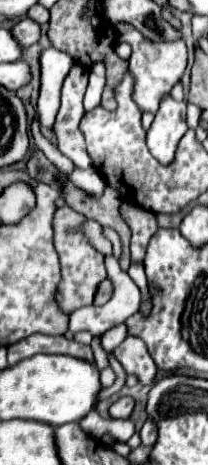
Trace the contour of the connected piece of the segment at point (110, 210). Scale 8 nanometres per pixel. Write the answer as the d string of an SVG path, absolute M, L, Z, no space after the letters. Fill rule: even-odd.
M68 182L68 186L62 190L62 194L64 194L64 200L68 202L68 206L72 210L84 214L86 218L100 222L102 226L114 228L120 234L120 240L122 240L122 246L124 246L124 252L122 252L122 258L120 258L120 268L128 270L128 266L130 266L130 234L132 232L120 218L118 208L120 208L122 198L118 198L116 190L110 190L106 186L106 194L100 200L94 200L88 194L82 194L78 188L74 188L72 182Z

